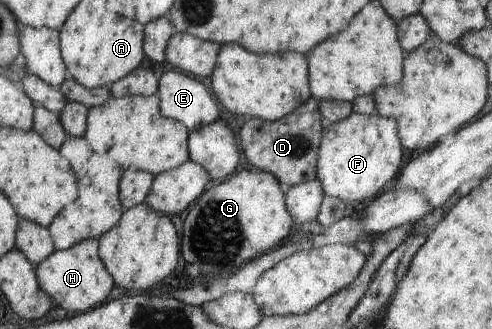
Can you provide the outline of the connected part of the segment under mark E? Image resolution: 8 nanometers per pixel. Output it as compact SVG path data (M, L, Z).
M167 71L159 79L162 115L178 120L190 132L211 125L219 117L219 105L209 89L186 73Z

